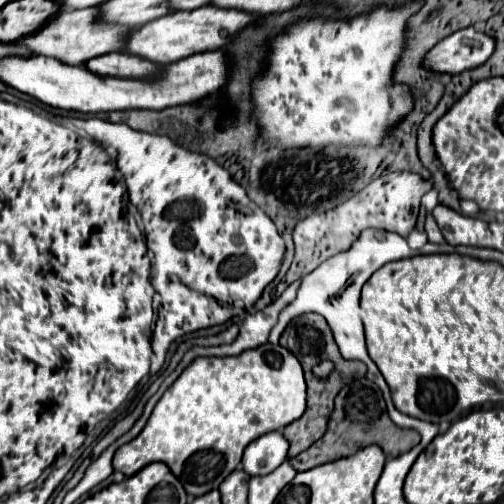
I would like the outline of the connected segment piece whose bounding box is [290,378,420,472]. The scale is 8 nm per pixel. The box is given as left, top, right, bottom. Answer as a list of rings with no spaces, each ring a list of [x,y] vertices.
[[[360,378],[360,380],[354,380],[352,384],[344,386],[338,392],[336,406],[334,406],[334,412],[330,414],[326,434],[316,444],[312,444],[308,450],[294,456],[290,460],[290,464],[296,472],[302,472],[302,470],[310,470],[320,464],[326,464],[326,462],[334,462],[334,460],[352,456],[370,444],[380,446],[386,456],[396,458],[396,456],[412,450],[418,442],[420,442],[420,434],[416,430],[402,430],[392,424],[392,420],[386,412],[386,404],[384,404],[380,388],[374,382]]]

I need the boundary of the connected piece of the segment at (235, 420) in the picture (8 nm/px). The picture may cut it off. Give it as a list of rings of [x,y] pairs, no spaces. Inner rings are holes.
[[[266,342],[264,346],[232,358],[196,358],[158,400],[144,430],[132,442],[118,448],[114,470],[132,476],[152,462],[164,462],[190,496],[202,496],[204,492],[216,490],[224,478],[240,466],[242,452],[252,440],[274,430],[284,430],[284,426],[298,420],[304,410],[306,382],[302,366],[294,354],[282,346]]]

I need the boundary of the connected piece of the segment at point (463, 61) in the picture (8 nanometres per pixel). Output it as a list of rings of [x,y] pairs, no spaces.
[[[468,26],[440,40],[440,44],[436,44],[432,52],[428,52],[428,60],[424,60],[422,66],[436,74],[454,76],[484,64],[484,60],[492,56],[494,46],[496,44],[490,36],[476,32],[472,26]]]

